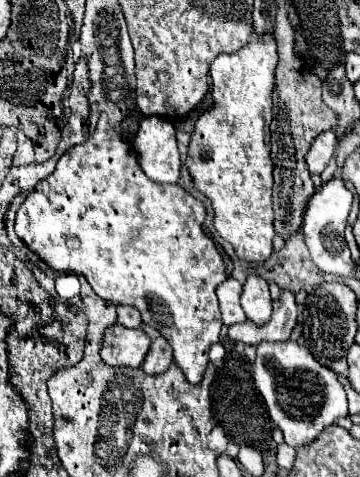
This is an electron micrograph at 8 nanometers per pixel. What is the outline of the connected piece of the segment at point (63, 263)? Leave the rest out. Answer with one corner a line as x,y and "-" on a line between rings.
106,114
100,116
98,120
98,126
96,126
96,132
92,136
88,136
86,142
78,144
78,146
72,146
70,150
66,150
60,160
58,160
58,166
56,170
44,178
42,182
36,184
36,188
32,190
32,194
28,194
28,198
24,200
24,204
20,206
18,214
16,214
16,234
26,242
26,246
30,250
34,250
52,270
58,270
58,272
74,272
74,274
82,274
86,276
86,280
90,282
92,290
108,300
108,302
114,302
114,304
130,304
134,308
138,308
138,312
142,314
142,320
146,324
150,324
152,328
156,328
166,340
168,344
172,346
174,350
174,360
176,364
180,366
180,370
184,372
186,380
190,384
198,384
204,376
204,370
206,370
206,364
208,364
208,348
218,342
218,336
220,336
220,328
222,328
222,318
220,318
220,310
218,310
218,298
216,298
216,286
222,284
226,280
226,266
224,266
224,260
222,256
218,254
214,242
202,232
202,222
204,222
204,216
206,216
206,210
202,206
200,200
192,198
188,192
184,192
180,186
176,184
160,184
160,182
154,182
150,178
144,176
142,168
138,168
138,160
136,160
136,154
132,150
130,144
126,144
122,140
122,136
108,126
108,120
106,120

